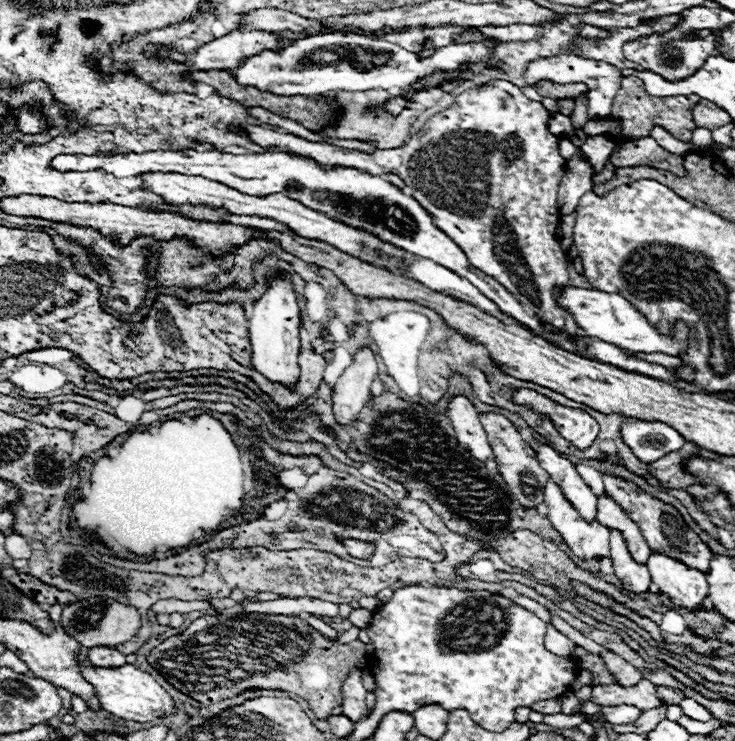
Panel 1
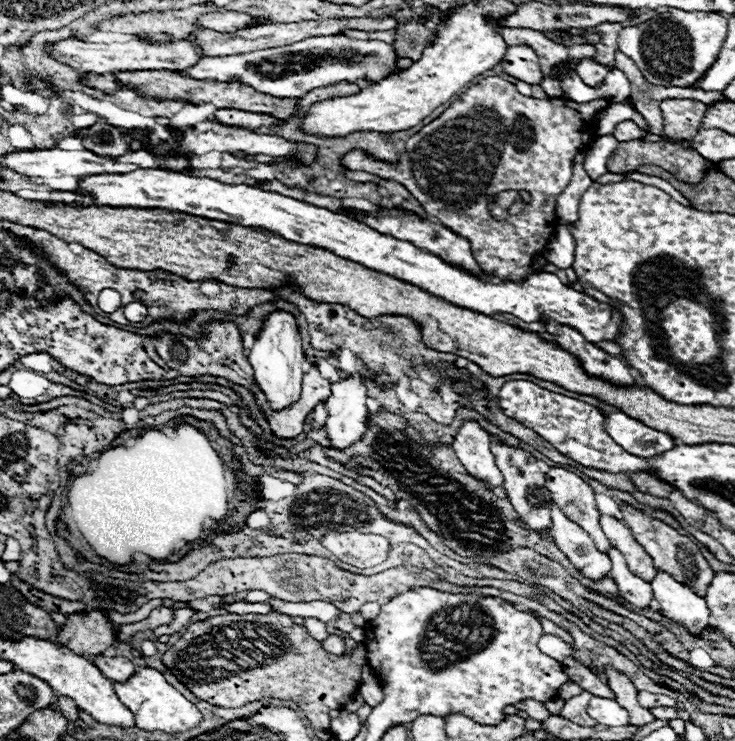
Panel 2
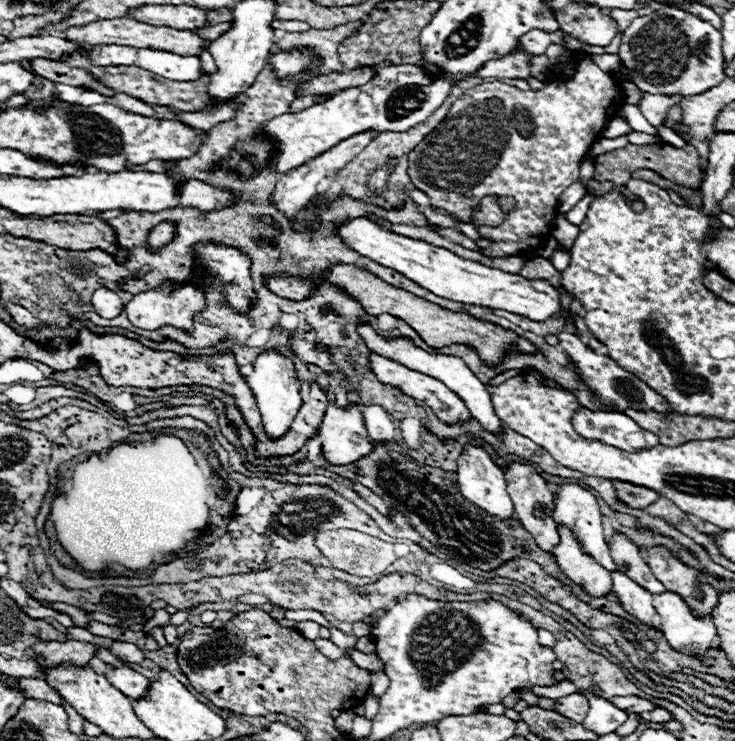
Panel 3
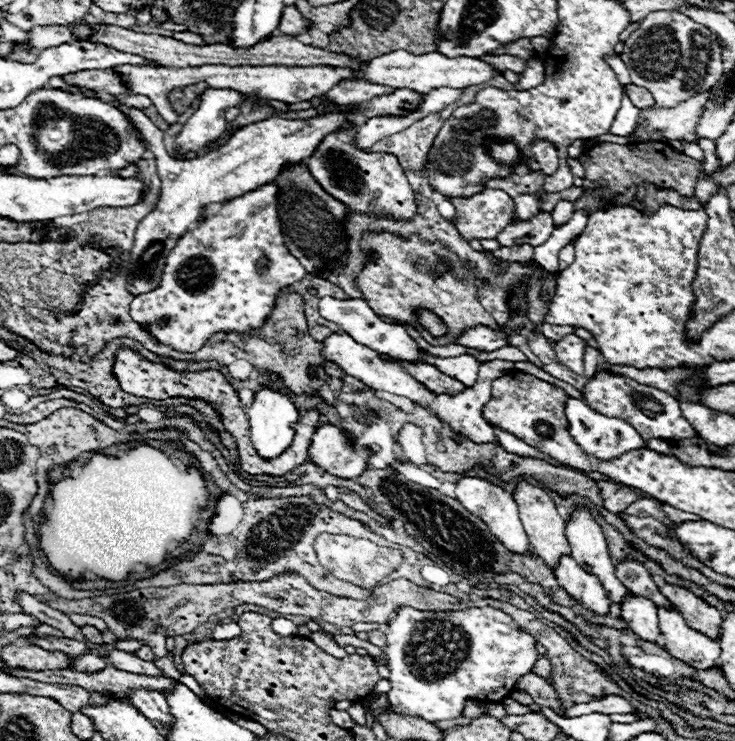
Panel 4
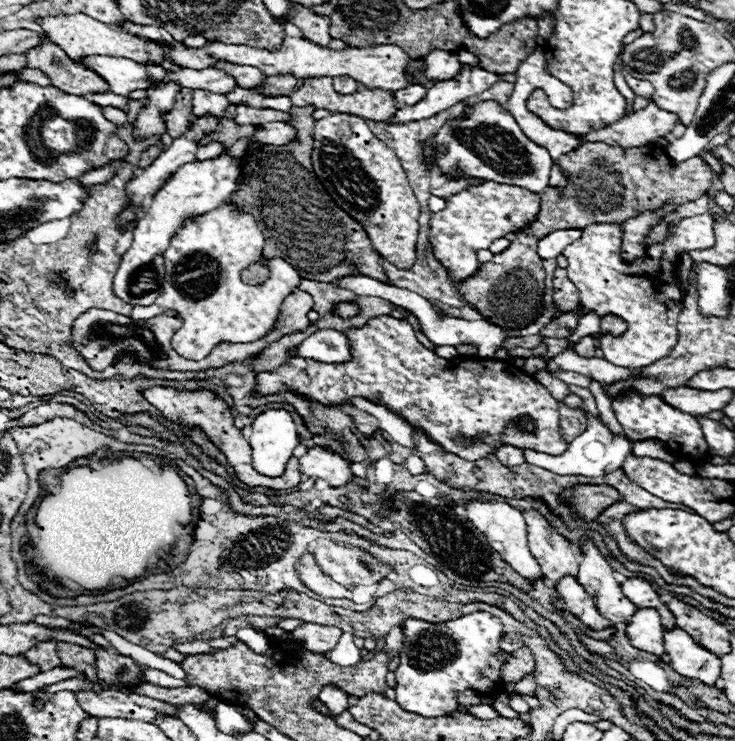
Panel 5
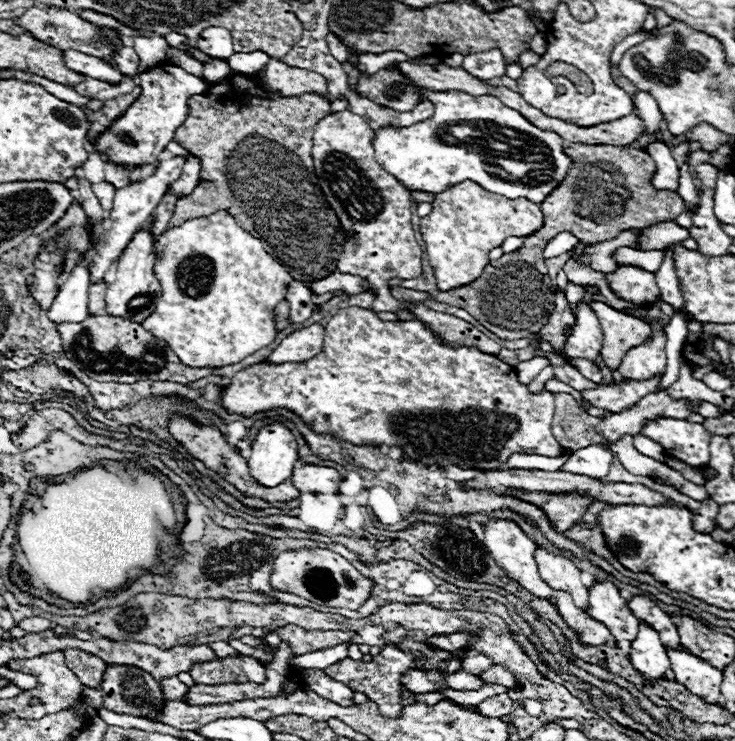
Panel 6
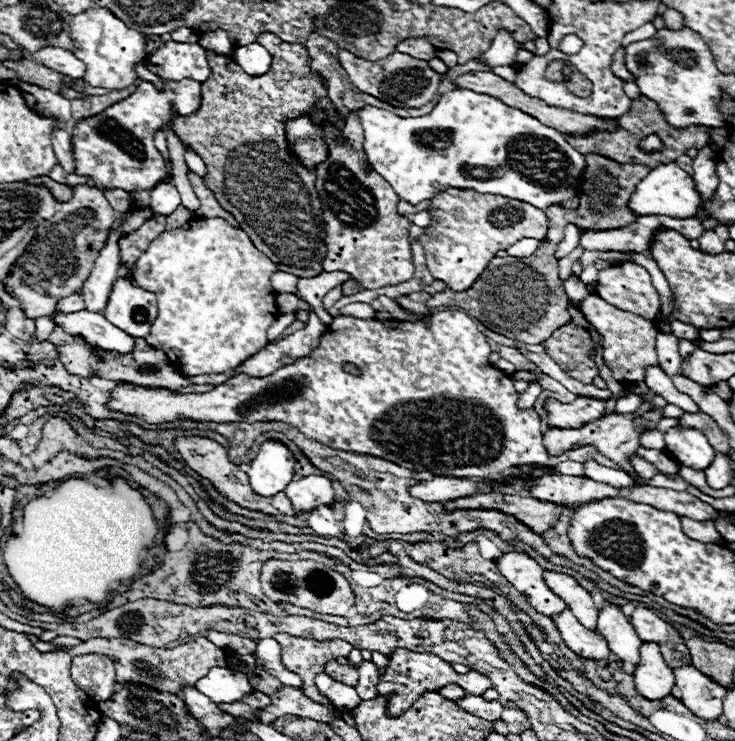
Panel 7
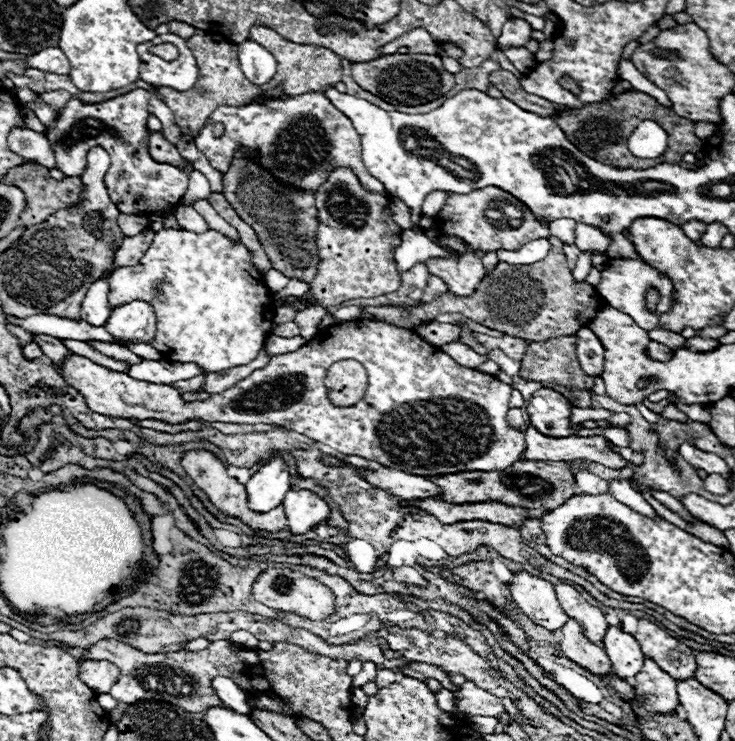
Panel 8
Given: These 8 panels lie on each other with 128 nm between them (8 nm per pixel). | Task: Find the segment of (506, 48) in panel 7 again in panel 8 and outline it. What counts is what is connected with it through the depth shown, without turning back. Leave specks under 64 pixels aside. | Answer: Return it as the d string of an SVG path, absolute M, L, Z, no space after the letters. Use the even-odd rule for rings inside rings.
M512 20L512 22L506 22L502 26L502 32L498 36L498 50L506 50L506 48L520 48L520 46L526 46L526 42L530 40L530 24L524 22L524 20Z

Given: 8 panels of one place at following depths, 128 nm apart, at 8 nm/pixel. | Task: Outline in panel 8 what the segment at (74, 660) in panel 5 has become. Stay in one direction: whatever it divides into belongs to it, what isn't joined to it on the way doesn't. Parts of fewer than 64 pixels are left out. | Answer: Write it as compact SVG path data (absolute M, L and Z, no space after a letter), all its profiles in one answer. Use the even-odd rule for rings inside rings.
M82 660L78 664L80 680L98 694L108 694L110 688L118 682L120 670L108 660Z

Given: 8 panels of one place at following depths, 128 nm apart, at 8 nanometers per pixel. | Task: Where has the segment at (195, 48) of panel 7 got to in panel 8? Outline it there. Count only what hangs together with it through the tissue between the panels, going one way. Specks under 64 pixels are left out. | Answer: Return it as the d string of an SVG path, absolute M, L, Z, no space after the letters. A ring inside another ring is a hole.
M170 32L160 34L152 42L140 44L138 54L140 54L140 60L144 62L144 66L140 66L140 78L148 84L168 86L168 88L182 92L182 90L190 90L198 80L196 58L194 58L192 50L186 46L186 40L176 34L170 34ZM166 42L176 44L180 50L180 56L172 62L166 62L150 52L150 46L158 46L158 44L166 44Z

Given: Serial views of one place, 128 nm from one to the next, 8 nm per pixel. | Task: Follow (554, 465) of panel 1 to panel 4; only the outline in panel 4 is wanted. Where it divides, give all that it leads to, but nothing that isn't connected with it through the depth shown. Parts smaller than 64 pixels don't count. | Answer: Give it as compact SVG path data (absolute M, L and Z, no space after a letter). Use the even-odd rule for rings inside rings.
M578 506L578 508L570 514L570 518L568 518L564 534L566 534L566 540L568 540L570 548L572 548L572 558L576 558L576 562L584 564L584 568L586 568L590 574L596 574L596 576L600 578L602 586L606 586L606 590L608 590L610 602L620 604L622 598L624 598L624 594L626 594L626 588L620 584L620 580L618 580L616 574L614 574L614 564L612 564L612 560L610 560L610 556L608 556L606 538L604 538L604 534L602 534L602 528L600 528L600 524L596 522L592 510L590 510L588 506Z

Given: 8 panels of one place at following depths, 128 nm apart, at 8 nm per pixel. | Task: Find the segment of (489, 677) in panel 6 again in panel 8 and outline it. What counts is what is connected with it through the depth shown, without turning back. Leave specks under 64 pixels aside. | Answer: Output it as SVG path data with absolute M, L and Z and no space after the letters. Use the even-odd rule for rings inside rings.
M412 662L412 664L406 664L402 670L400 670L404 676L410 676L410 678L416 678L416 680L428 680L428 678L436 678L438 682L444 684L446 690L460 690L458 684L452 684L450 682L450 674L444 672L442 668L434 666L434 664L424 664L424 662Z

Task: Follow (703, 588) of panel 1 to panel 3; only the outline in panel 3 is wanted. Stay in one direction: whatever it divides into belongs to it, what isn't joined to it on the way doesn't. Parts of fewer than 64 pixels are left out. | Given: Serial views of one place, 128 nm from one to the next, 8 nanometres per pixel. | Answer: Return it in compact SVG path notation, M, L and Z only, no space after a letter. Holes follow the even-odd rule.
M676 592L656 594L654 606L660 614L660 630L676 650L704 654L708 646L718 646L714 620L710 616L694 616L692 608Z

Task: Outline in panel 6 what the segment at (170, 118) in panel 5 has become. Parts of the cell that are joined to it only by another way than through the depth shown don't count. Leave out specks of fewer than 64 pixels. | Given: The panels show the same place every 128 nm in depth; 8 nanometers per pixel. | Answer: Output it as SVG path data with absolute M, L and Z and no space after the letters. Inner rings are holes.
M238 74L230 76L228 102L206 94L192 96L188 100L188 116L184 124L176 128L174 140L202 160L200 176L208 182L198 184L192 194L176 202L168 226L182 226L186 220L226 210L244 230L268 242L264 250L278 262L284 262L284 266L290 266L292 276L306 276L302 278L304 282L314 282L336 272L336 262L348 234L328 206L312 164L314 126L320 118L328 116L328 112L330 102L316 94L284 98ZM272 142L282 148L272 148Z

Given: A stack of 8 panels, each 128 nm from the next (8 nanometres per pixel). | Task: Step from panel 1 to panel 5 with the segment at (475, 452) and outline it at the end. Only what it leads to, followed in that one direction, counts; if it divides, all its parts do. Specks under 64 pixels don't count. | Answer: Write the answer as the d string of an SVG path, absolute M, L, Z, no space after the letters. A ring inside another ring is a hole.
M482 496L474 498L474 500L466 500L464 504L468 518L472 520L472 524L486 534L488 544L504 558L504 562L508 562L512 568L516 568L516 572L524 574L524 578L540 578L542 570L536 562L536 558L530 554L528 550L528 532L526 532L526 522L520 510L512 508L508 502L498 502L498 500L484 500Z

